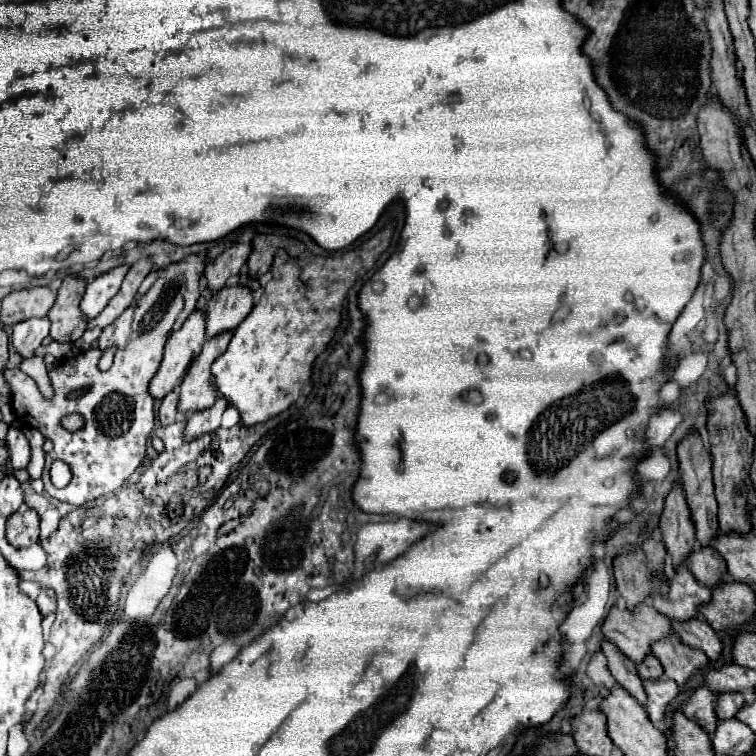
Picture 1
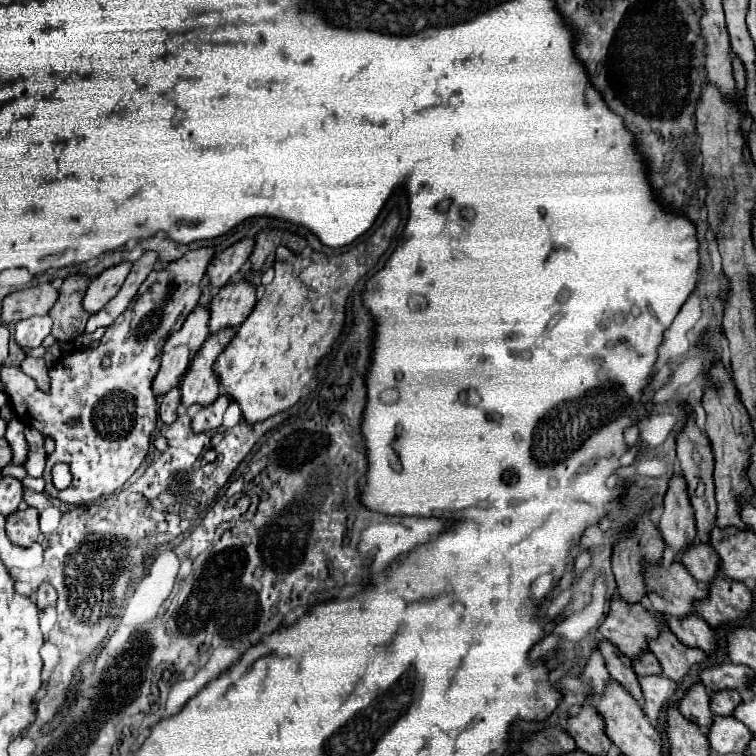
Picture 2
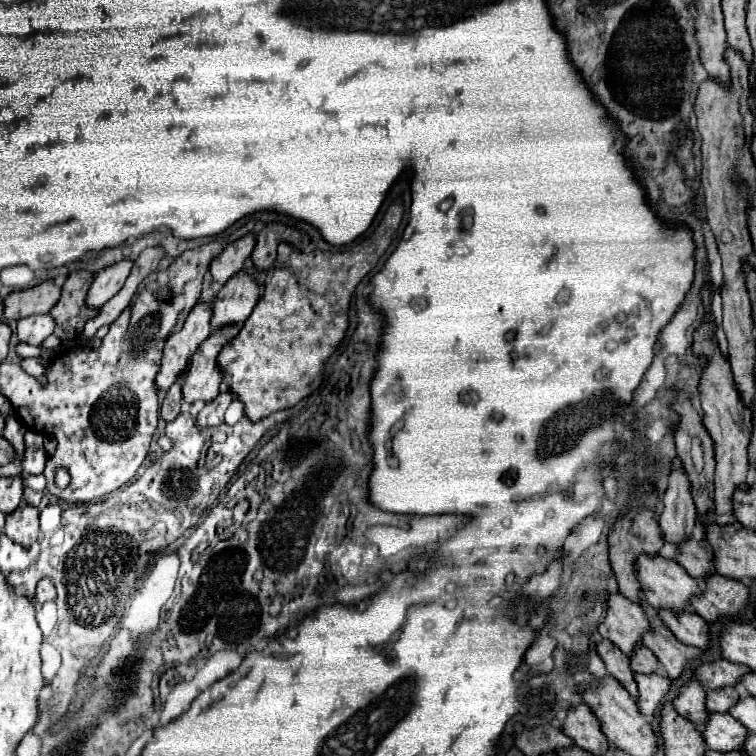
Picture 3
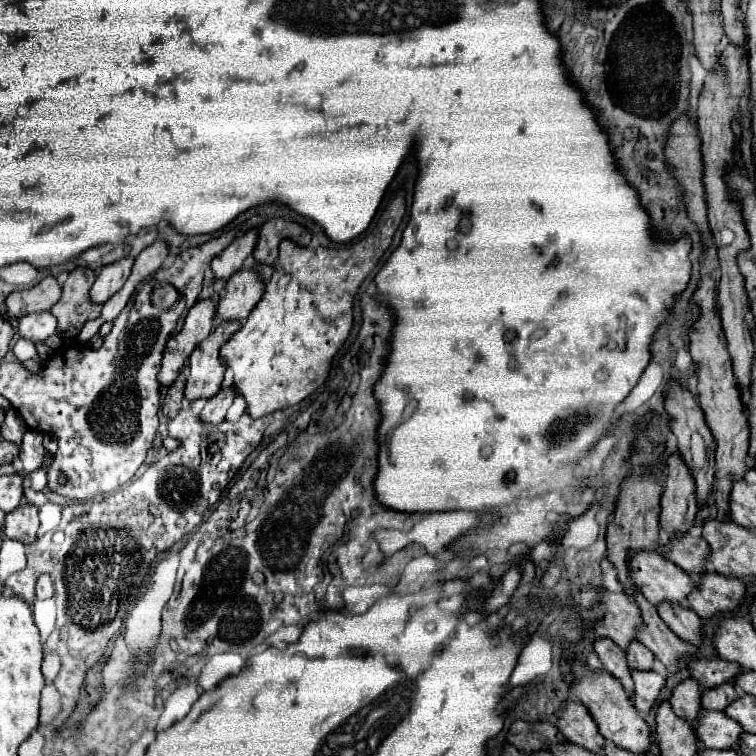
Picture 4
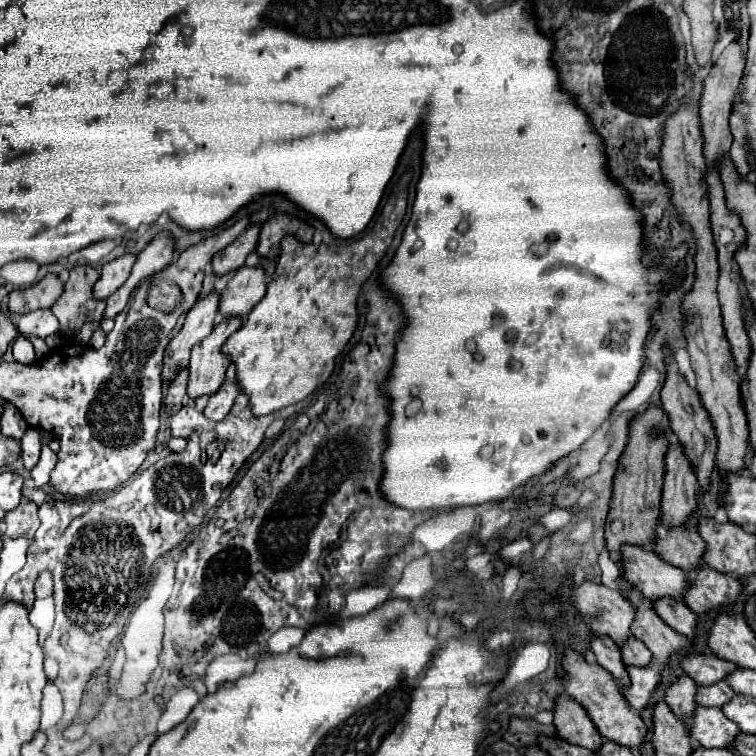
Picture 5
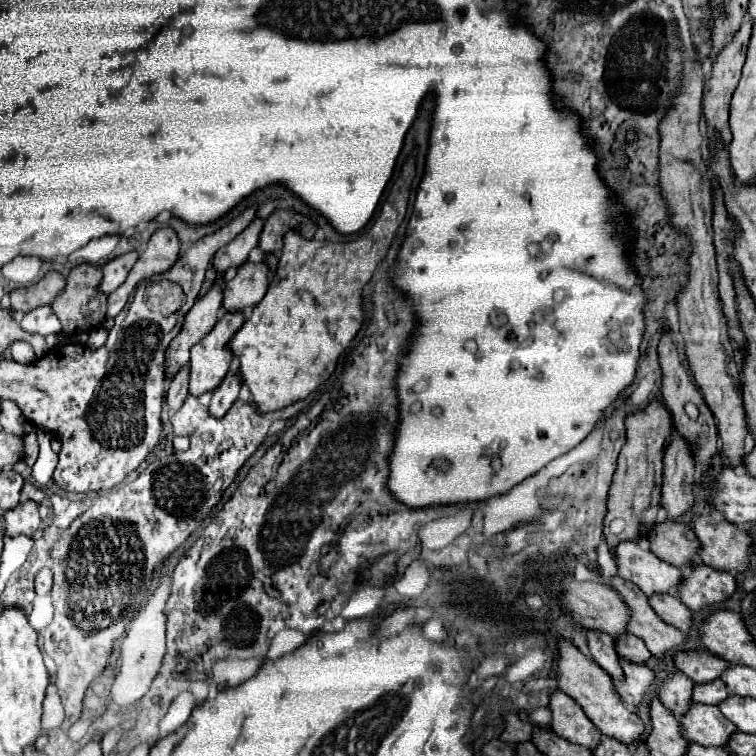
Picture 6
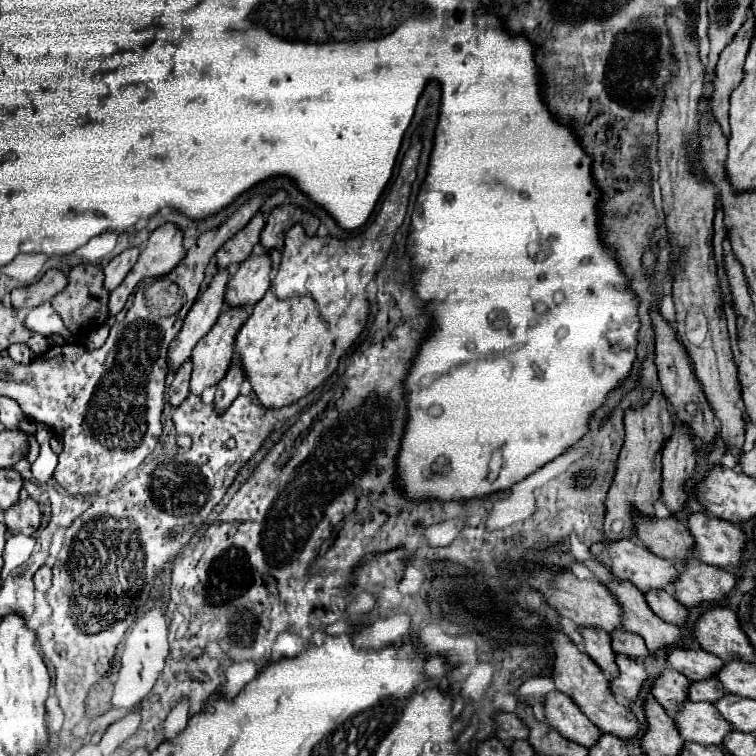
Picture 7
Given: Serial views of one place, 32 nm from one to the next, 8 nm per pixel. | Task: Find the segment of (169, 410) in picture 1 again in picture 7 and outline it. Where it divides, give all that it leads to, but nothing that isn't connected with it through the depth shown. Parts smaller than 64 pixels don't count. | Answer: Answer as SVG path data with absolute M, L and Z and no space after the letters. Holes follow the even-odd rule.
M188 358L176 372L170 384L170 404L176 408L190 392L190 374L192 374L192 360Z

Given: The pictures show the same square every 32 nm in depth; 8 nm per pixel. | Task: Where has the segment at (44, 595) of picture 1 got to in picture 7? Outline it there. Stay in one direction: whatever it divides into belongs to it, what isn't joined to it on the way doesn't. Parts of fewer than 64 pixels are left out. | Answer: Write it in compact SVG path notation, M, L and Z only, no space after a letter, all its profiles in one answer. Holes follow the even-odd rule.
M44 564L42 568L36 570L34 574L34 584L36 584L36 592L44 594L50 588L50 578L52 578L52 568L48 564Z

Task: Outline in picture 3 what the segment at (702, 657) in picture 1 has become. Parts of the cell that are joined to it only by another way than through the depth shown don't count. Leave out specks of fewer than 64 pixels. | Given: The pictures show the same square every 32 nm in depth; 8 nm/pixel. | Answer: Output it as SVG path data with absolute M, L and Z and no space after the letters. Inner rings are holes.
M644 602L644 612L648 612L648 620L652 620L652 632L644 632L642 644L654 652L654 656L664 664L666 674L670 678L678 678L682 674L684 664L698 660L702 650L696 646L686 646L682 644L670 630L668 626L662 624L658 618L658 612Z

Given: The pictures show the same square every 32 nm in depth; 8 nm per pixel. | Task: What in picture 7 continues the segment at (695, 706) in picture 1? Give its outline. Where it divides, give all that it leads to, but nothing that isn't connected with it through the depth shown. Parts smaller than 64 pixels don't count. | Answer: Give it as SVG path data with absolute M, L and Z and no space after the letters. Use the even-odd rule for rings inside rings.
M668 668L664 670L654 682L652 682L652 696L662 704L662 708L668 712L668 716L674 716L680 708L680 704L686 700L686 688L690 680L684 678L680 672Z

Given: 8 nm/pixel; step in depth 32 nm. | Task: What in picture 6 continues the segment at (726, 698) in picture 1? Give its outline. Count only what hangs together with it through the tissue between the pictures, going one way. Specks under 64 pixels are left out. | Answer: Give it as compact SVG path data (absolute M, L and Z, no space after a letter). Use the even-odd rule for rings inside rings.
M712 680L708 684L696 684L692 692L692 700L702 702L702 704L720 704L728 696L730 696L728 688L722 680Z

